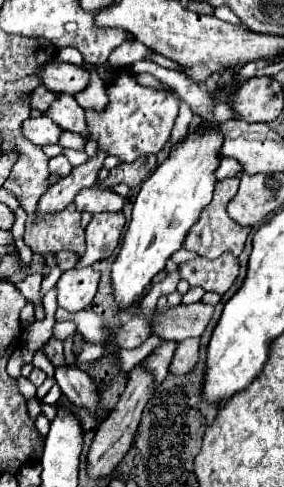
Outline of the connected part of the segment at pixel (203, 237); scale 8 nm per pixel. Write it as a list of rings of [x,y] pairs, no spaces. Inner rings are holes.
[[[224,179],[224,181],[216,183],[214,199],[210,201],[210,207],[206,207],[206,211],[202,211],[198,223],[194,223],[194,231],[190,231],[190,235],[186,235],[186,243],[182,243],[184,249],[196,251],[200,257],[206,257],[206,259],[216,259],[226,251],[230,251],[236,257],[242,253],[246,239],[250,235],[250,227],[242,227],[242,225],[234,223],[226,213],[230,199],[234,199],[234,195],[238,191],[238,183],[240,183],[240,179]]]

